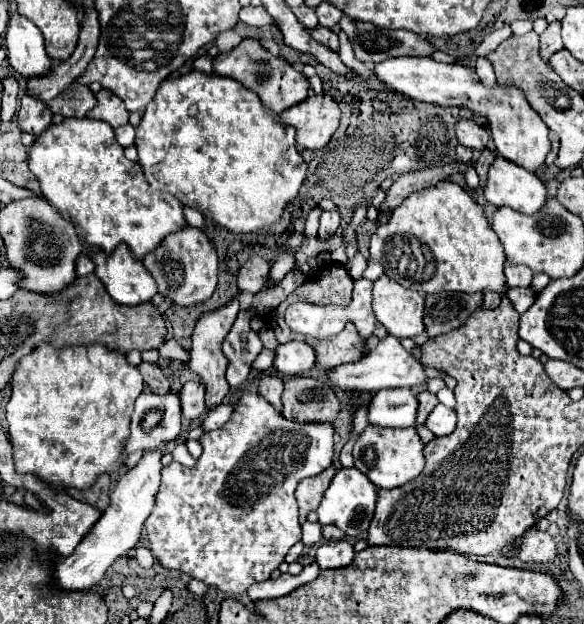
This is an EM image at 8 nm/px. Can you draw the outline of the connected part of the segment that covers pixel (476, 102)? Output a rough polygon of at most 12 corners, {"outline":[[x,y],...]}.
{"outline":[[393,57],[375,75],[409,99],[465,107],[497,151],[529,171],[549,129],[523,89],[469,65]]}

